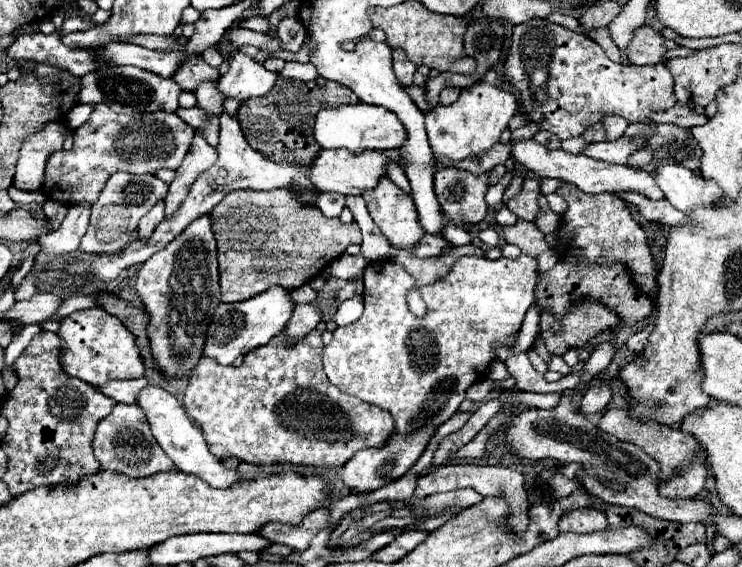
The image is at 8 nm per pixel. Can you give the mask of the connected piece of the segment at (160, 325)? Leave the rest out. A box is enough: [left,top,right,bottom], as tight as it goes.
[136,213,220,379]

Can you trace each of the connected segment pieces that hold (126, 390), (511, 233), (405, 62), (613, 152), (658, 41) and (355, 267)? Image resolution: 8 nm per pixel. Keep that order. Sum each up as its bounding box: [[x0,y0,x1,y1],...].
[[96,377,148,403],[502,219,544,257],[392,47,416,87],[584,135,646,165],[626,27,666,65],[329,252,368,281]]

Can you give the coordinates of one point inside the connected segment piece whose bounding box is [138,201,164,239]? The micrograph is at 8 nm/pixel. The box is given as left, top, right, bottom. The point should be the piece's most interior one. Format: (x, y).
(148, 223)

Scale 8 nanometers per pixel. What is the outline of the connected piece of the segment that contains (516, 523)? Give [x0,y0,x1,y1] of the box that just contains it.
[416,463,530,533]

